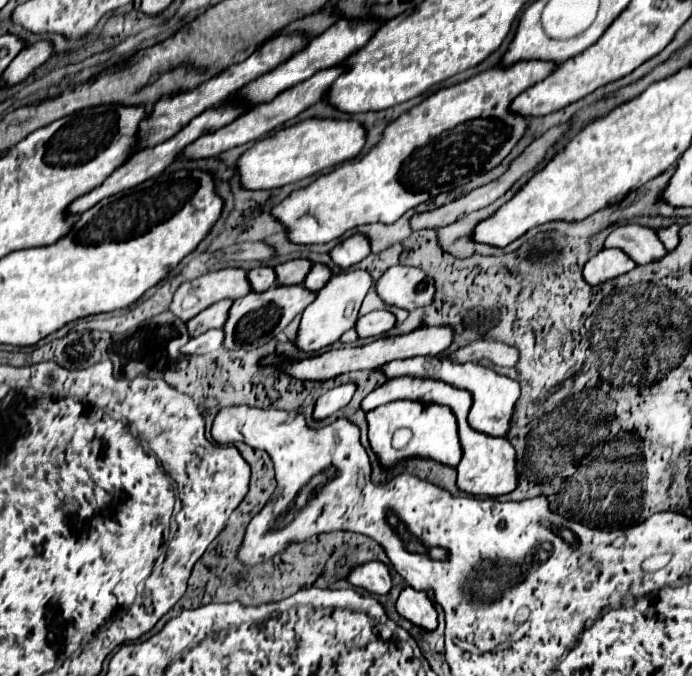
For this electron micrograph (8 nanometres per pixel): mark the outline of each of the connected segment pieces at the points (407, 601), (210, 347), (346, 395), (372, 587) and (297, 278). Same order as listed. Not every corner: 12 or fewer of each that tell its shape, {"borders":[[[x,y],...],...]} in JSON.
{"borders":[[[404,587],[396,611],[436,629],[438,613],[424,591]],[[222,329],[190,339],[182,353],[204,355],[222,349]],[[354,383],[326,391],[314,407],[314,419],[326,419],[346,407]],[[382,561],[358,565],[348,581],[376,595],[392,587]],[[294,259],[274,267],[278,285],[304,283],[312,263]]]}

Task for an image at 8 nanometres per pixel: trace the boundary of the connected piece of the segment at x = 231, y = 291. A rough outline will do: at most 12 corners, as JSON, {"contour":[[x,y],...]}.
{"contour":[[244,269],[182,283],[170,311],[190,321],[220,299],[250,293]]}

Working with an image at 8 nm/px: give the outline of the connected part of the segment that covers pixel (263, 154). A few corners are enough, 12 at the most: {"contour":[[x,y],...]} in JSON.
{"contour":[[304,119],[238,159],[246,189],[296,183],[360,155],[356,119]]}

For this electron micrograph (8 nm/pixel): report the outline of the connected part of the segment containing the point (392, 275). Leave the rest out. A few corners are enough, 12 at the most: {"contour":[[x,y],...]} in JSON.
{"contour":[[394,265],[374,283],[386,305],[414,311],[432,301],[434,281]]}

